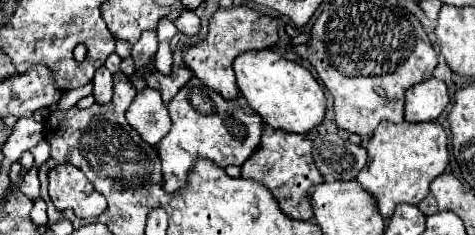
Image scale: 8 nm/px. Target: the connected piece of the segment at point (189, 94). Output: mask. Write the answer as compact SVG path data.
M193 77L169 103L173 121L171 131L159 141L157 151L161 157L163 189L167 193L181 191L187 185L187 175L199 159L209 159L217 167L243 165L251 153L257 151L263 133L263 119L243 101L243 97L227 101L217 91L203 85Z

